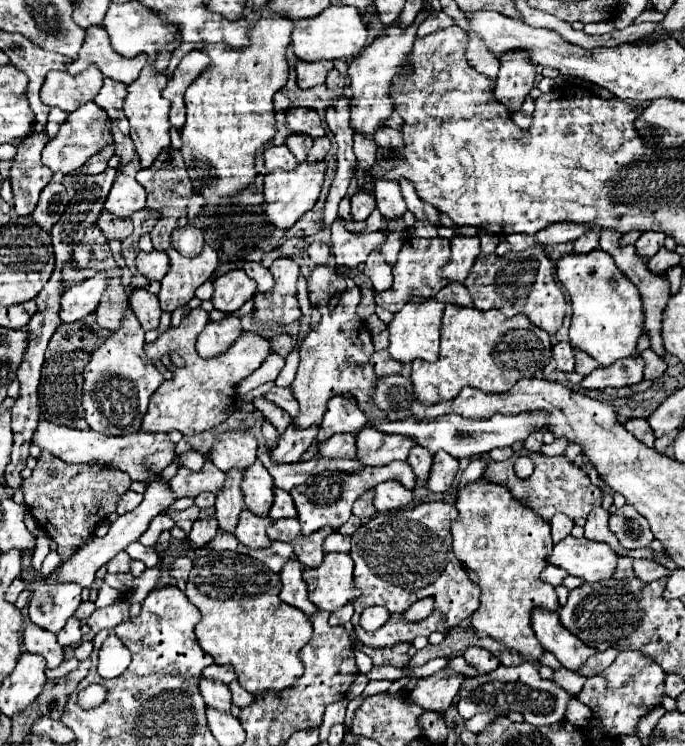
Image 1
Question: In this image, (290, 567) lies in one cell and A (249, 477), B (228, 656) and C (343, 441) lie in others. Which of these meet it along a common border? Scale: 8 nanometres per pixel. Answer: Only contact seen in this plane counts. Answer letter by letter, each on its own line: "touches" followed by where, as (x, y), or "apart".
A: apart
B: touches (285, 601)
C: apart

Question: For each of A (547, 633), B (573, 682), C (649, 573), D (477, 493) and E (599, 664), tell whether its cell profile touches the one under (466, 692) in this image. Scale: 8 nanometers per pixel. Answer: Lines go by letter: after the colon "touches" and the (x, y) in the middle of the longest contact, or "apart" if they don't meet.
A: apart
B: touches (563, 687)
C: apart
D: touches (530, 661)
E: apart

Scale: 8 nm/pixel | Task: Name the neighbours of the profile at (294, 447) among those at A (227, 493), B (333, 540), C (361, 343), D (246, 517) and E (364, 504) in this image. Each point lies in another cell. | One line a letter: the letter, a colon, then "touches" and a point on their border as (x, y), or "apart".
A: apart
B: apart
C: touches (306, 426)
D: apart
E: apart

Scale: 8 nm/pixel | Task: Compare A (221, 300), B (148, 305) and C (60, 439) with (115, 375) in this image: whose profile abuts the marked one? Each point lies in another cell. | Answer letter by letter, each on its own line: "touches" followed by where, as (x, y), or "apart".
A: apart
B: touches (138, 320)
C: touches (112, 434)

